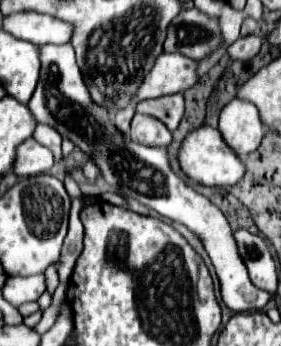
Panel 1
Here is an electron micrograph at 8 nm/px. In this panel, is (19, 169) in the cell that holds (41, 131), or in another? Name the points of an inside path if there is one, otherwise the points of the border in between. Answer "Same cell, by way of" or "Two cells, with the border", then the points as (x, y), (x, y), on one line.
Two cells, with the border (32, 137), (36, 142), (52, 151), (55, 163)

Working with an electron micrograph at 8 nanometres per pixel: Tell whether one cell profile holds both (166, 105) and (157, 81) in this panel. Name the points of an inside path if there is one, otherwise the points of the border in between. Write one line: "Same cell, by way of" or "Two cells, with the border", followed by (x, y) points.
Two cells, with the border (134, 104), (137, 104), (140, 100), (145, 100), (148, 98), (159, 98), (160, 96), (167, 96), (170, 94), (177, 93), (186, 94)

